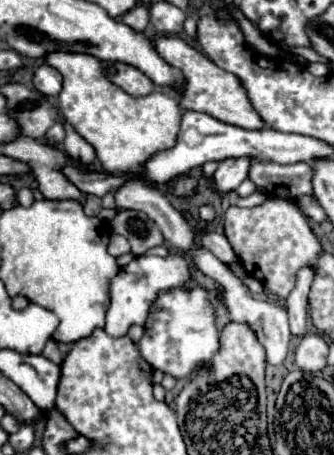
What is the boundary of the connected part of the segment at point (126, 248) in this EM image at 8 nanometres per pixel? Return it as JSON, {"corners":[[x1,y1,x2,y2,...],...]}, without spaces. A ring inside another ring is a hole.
{"corners":[[113,234,111,240,109,240,109,254,117,258,117,256,123,256,123,254,129,254,129,252,131,252,129,242,127,242,123,236]]}

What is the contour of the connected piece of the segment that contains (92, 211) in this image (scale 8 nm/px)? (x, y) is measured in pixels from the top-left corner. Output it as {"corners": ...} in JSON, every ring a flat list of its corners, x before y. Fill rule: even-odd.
{"corners":[[87,195,87,200,83,206,84,212,87,216,97,216,101,211,102,207,100,206,101,198,94,195]]}

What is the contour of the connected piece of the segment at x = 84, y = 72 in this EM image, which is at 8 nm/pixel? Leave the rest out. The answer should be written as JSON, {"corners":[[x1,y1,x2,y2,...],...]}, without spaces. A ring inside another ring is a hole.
{"corners":[[55,52,47,58,47,64,63,76,63,90,57,96,63,118,95,148,97,160,107,172,141,178,143,166,153,154,175,146,181,122,181,108,175,96,155,90,147,96,133,98,111,84,103,76,99,60,87,54]]}

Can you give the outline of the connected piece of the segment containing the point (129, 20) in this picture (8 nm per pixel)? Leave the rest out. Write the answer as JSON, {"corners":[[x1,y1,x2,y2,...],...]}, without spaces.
{"corners":[[135,6,131,12,127,12,123,18,123,24,131,26,135,32,145,32,147,22,149,22,149,12,145,6]]}

